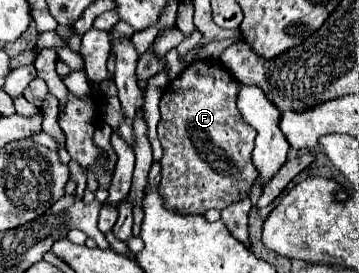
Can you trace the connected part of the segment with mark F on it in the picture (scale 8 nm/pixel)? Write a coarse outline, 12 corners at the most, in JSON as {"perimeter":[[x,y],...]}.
{"perimeter":[[220,62],[166,86],[158,192],[184,216],[250,196],[256,130]]}

